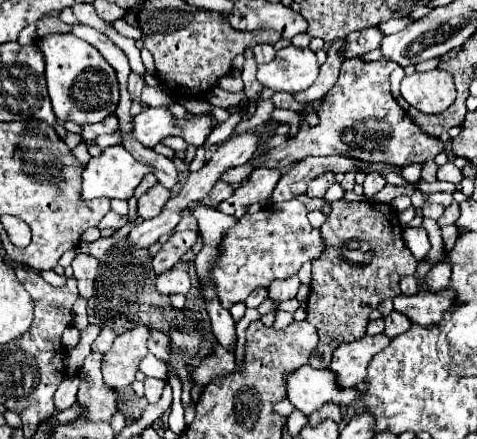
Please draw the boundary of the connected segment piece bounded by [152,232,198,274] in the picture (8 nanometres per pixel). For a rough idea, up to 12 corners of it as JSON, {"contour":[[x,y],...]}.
{"contour":[[196,232],[168,238],[152,260],[154,272],[170,270],[192,248]]}

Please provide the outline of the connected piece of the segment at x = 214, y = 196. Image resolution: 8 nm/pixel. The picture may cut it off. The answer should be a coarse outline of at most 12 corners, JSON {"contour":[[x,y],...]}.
{"contour":[[222,180],[202,200],[202,204],[218,206],[234,192],[234,188]]}

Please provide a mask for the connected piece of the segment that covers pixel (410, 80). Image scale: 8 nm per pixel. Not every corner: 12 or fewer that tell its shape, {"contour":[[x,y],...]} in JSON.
{"contour":[[444,70],[414,72],[402,98],[424,114],[440,114],[456,100]]}

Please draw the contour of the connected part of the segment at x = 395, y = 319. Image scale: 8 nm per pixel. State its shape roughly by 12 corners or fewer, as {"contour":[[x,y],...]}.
{"contour":[[392,312],[386,320],[384,334],[392,340],[410,330],[410,320]]}

